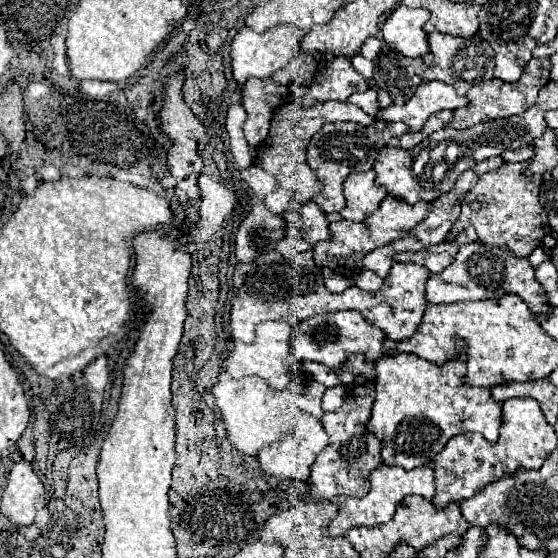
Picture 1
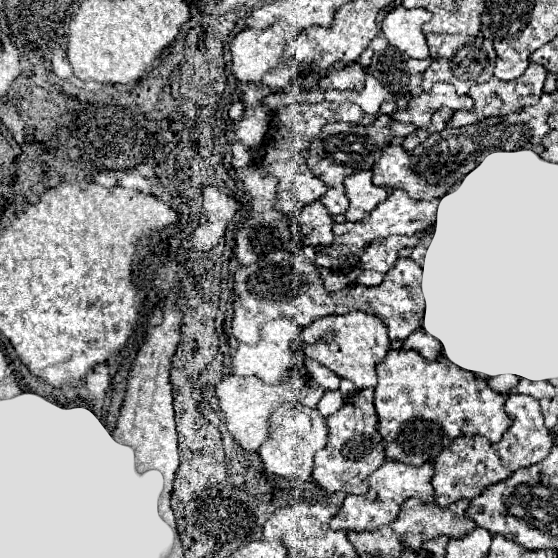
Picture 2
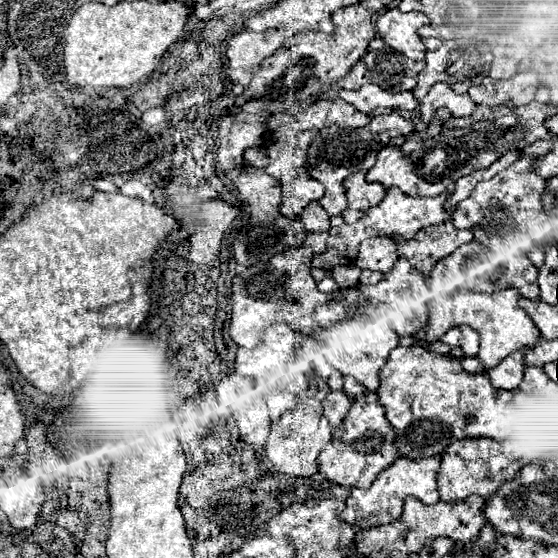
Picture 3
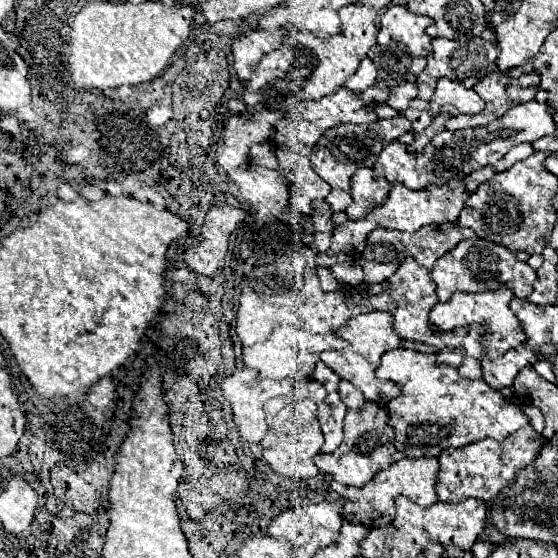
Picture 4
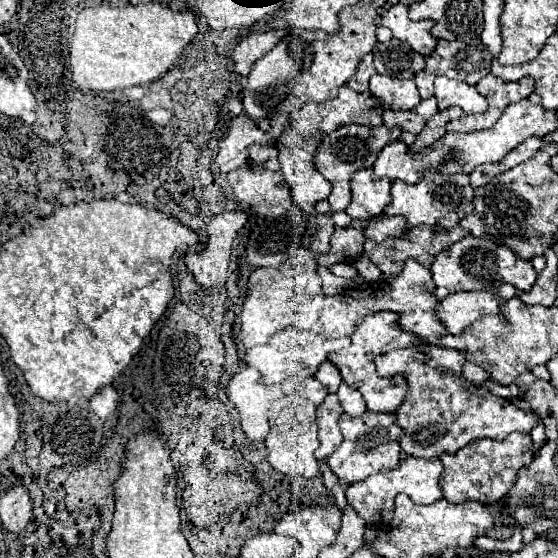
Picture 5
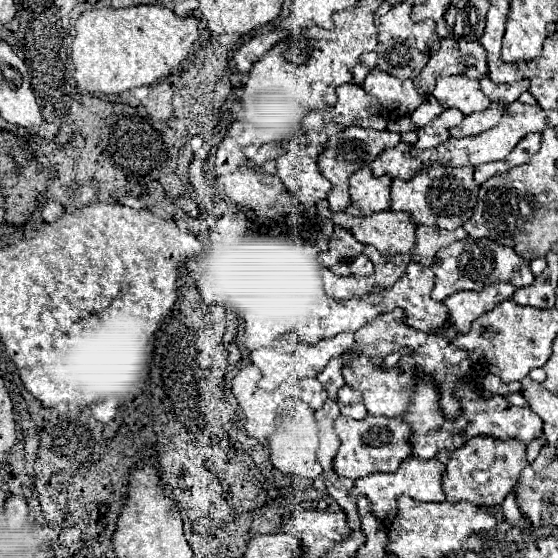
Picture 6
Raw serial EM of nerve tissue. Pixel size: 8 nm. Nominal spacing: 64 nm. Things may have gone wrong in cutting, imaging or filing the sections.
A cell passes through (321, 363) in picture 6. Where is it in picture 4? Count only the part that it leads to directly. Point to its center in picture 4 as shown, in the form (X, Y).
(293, 353)

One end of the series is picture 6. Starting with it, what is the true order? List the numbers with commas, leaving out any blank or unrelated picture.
6, 5, 4, 3, 2, 1

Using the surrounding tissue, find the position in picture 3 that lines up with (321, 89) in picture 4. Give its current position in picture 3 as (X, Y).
(317, 91)

